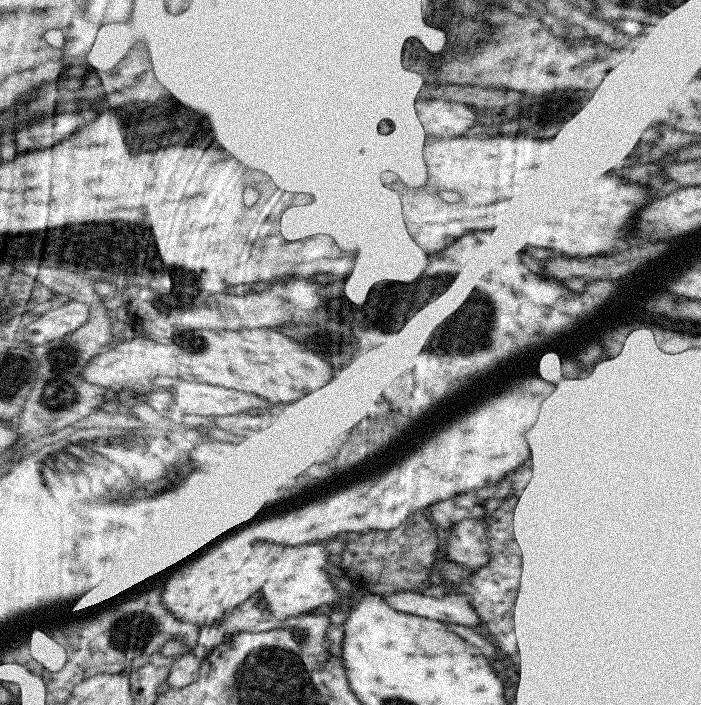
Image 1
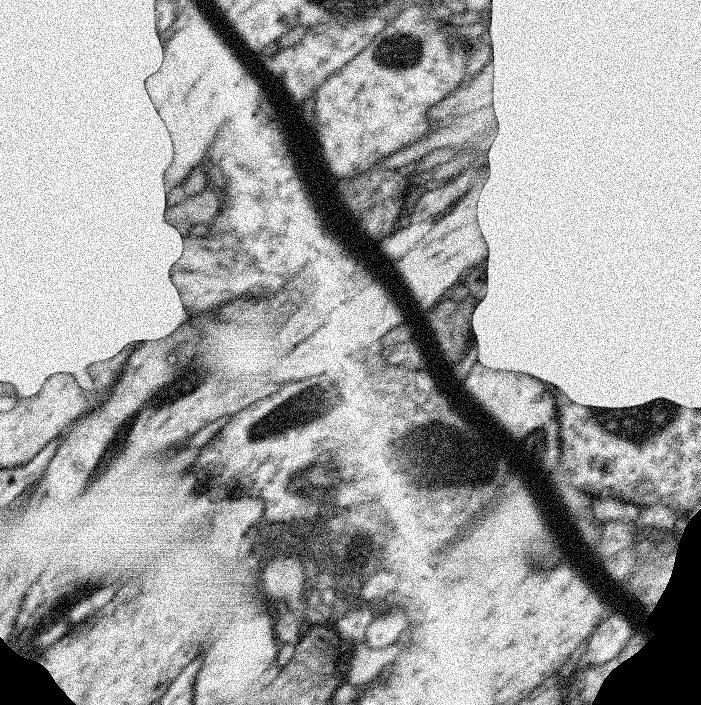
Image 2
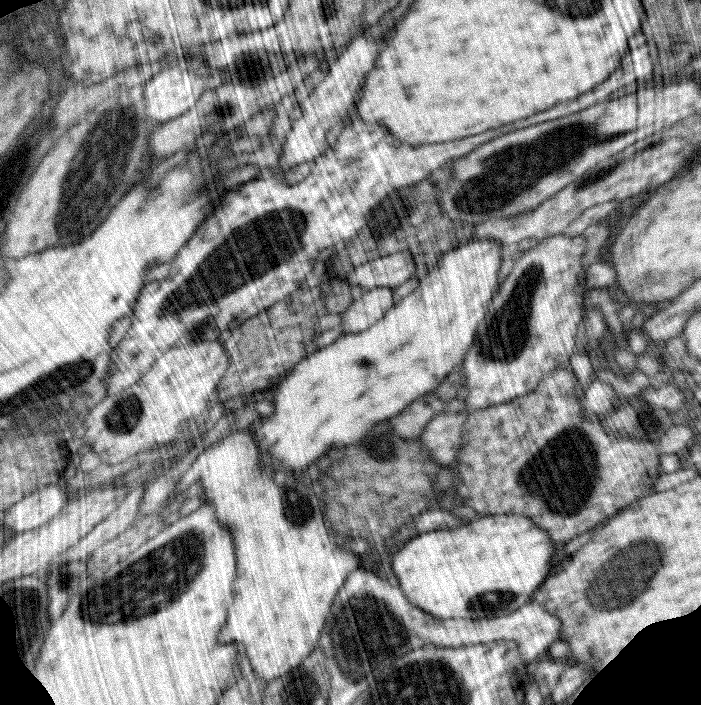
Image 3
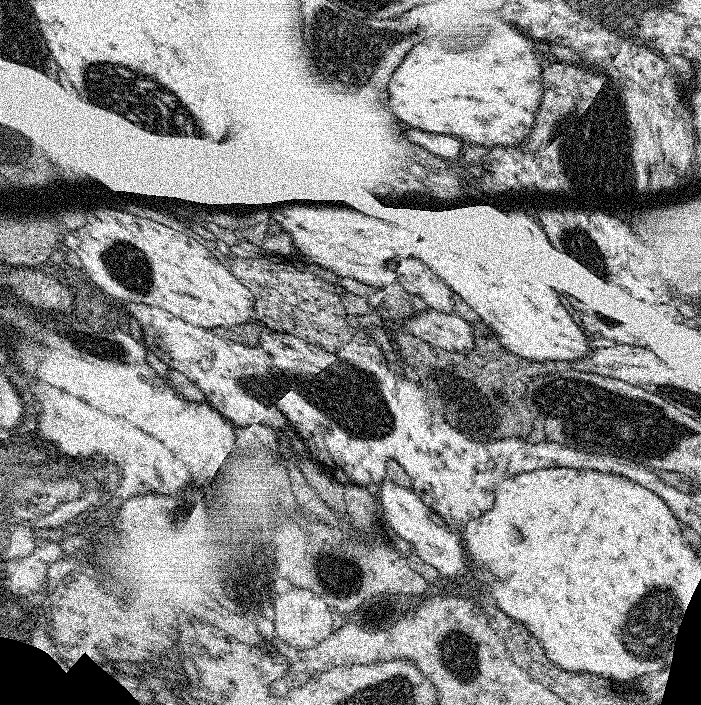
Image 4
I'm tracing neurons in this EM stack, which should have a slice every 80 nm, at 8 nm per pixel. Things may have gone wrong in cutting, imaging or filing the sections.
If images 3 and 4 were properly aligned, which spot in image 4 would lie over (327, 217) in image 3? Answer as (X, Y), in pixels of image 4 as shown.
(415, 421)

